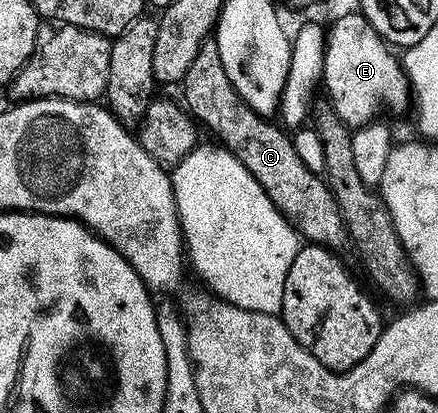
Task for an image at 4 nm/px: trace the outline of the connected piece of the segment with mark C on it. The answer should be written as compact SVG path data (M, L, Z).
M214 38L204 40L201 50L197 50L197 58L193 58L185 74L181 91L183 91L182 103L186 111L200 125L203 123L213 135L217 136L222 147L233 153L241 162L241 166L245 166L245 170L249 170L249 174L257 178L257 182L265 190L275 209L291 223L292 228L304 241L320 244L323 248L332 250L339 250L343 243L345 245L348 243L347 228L343 225L339 207L327 186L326 179L320 173L309 170L305 162L301 162L301 157L297 155L295 149L294 139L278 123L270 124L272 121L268 117L257 114L243 101L241 94L237 94L233 82L229 82L229 74L225 74L225 62L221 62L221 45Z

